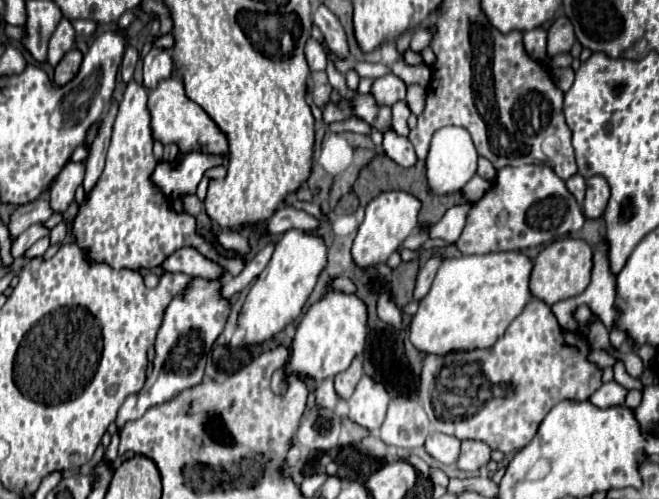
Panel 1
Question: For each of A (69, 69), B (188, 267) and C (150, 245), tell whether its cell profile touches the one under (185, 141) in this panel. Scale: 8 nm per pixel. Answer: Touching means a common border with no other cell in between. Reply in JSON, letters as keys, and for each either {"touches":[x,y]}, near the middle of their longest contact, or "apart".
{"A":"apart","B":"apart","C":{"touches":[149,116]}}

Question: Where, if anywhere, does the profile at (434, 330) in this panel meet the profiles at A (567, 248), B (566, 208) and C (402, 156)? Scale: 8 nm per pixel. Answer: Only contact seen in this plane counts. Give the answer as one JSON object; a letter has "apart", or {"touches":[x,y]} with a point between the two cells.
{"A":{"touches":[529,279]},"B":{"touches":[492,252]},"C":"apart"}

